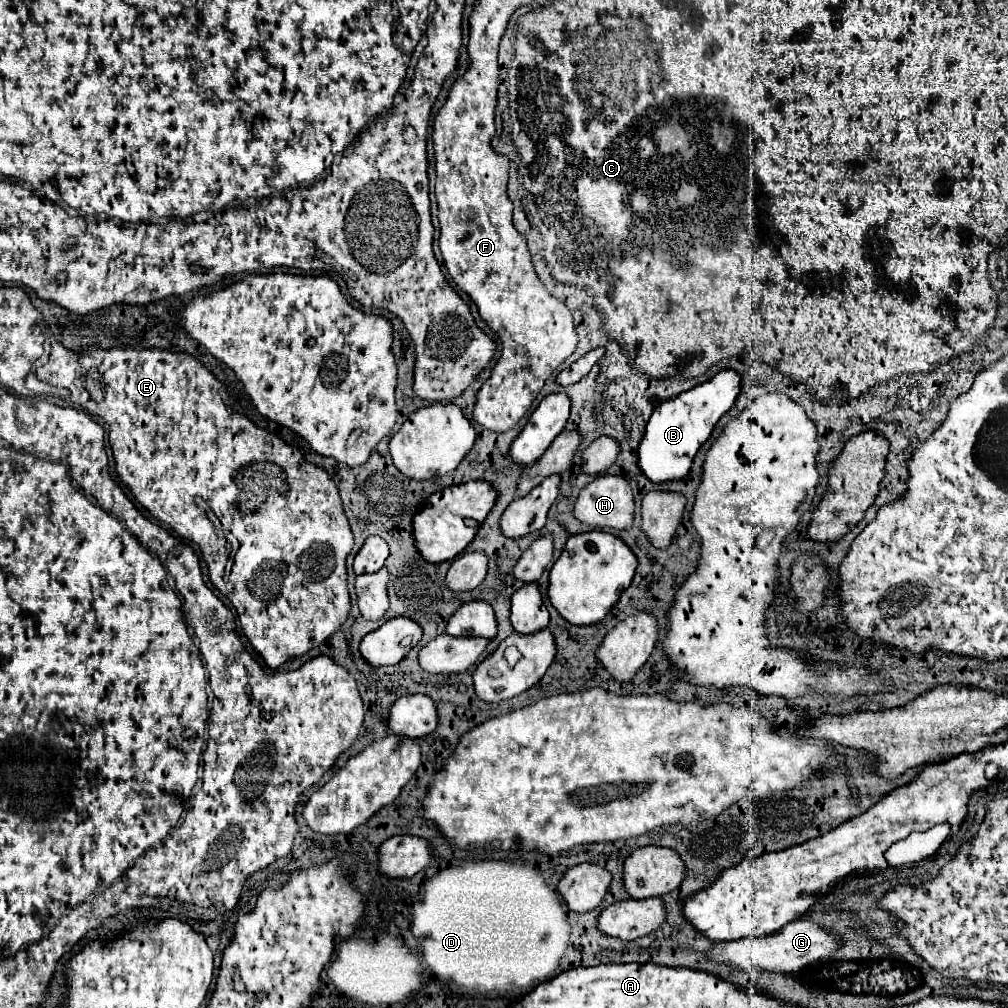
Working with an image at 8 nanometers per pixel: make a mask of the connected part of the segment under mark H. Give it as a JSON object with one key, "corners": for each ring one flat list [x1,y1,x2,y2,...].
{"corners":[[616,475,606,477,596,477,580,491,574,503,574,517,600,529,628,529,634,519,632,489,626,479,616,479]]}

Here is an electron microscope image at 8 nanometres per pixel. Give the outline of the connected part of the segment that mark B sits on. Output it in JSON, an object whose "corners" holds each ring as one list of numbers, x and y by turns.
{"corners":[[732,369,720,371,710,381,672,397,670,401,662,401,662,405,654,407,650,421,646,423,644,437,638,445,638,467,652,483,666,483,686,477,690,471,692,459,696,451,706,443,712,435,718,419,734,405,740,393,740,375]]}

